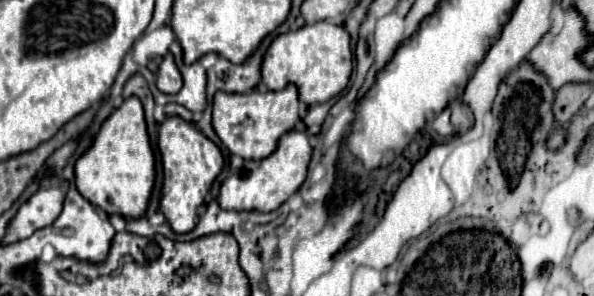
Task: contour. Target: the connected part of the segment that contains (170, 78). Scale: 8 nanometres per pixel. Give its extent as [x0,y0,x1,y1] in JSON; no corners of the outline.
[156,53,182,93]

